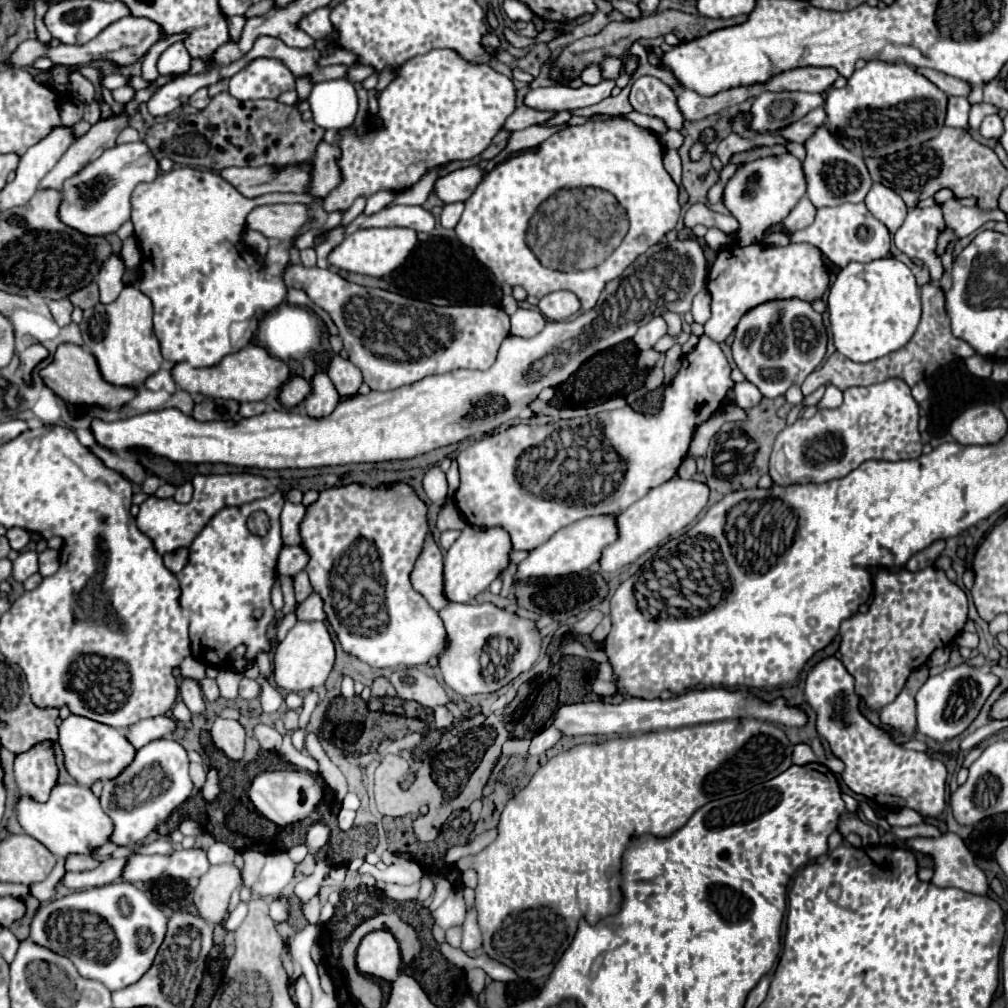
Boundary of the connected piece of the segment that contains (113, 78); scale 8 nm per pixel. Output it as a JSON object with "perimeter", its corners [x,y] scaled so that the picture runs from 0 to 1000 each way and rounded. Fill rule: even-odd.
{"perimeter":[[[118,71],[116,72],[110,72],[107,74],[104,74],[100,78],[100,85],[105,86],[106,88],[112,90],[113,88],[116,88],[118,86],[121,86],[126,83],[128,75],[124,75]]]}

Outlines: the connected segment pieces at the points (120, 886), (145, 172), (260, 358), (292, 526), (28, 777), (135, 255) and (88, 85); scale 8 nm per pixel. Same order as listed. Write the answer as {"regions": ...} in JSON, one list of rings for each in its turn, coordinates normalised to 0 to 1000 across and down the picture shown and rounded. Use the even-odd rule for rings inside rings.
{"regions":[[[[128,874],[74,884],[39,902],[31,916],[31,932],[74,955],[80,969],[116,983],[136,975],[152,957],[164,932],[166,910]]],[[[142,140],[122,142],[106,148],[98,158],[88,162],[78,174],[66,178],[63,184],[63,201],[59,215],[68,225],[84,233],[114,231],[130,215],[130,191],[138,180],[150,180],[158,174],[158,162]]],[[[249,342],[231,352],[225,352],[213,364],[189,364],[188,360],[176,360],[172,362],[170,372],[176,384],[186,390],[199,390],[203,394],[231,396],[235,400],[245,400],[245,398],[263,398],[267,390],[277,388],[287,378],[289,368],[285,360],[281,360],[279,356],[273,356],[261,344]]],[[[289,497],[283,499],[281,509],[279,509],[279,529],[281,529],[281,539],[283,541],[299,541],[299,529],[297,529],[297,521],[303,513],[303,503],[301,501],[293,501]]],[[[43,737],[43,741],[35,741],[35,745],[17,749],[15,775],[19,781],[19,789],[31,789],[37,795],[47,795],[47,789],[57,777],[53,737]]],[[[126,235],[122,239],[122,257],[124,257],[124,265],[132,267],[140,261],[140,247],[134,235]]],[[[76,68],[70,70],[68,82],[70,82],[72,90],[74,90],[74,98],[76,98],[76,100],[80,100],[80,102],[90,102],[90,100],[92,100],[92,96],[94,96],[94,86],[92,86],[92,82],[90,82],[88,78],[84,78]]]]}

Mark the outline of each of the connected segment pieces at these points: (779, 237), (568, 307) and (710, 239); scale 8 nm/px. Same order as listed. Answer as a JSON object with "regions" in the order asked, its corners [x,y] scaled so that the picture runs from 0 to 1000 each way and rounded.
{"regions":[[[[769,229],[769,231],[763,231],[757,237],[757,241],[767,243],[767,245],[777,245],[777,243],[783,243],[783,233],[779,229]]],[[[549,289],[535,299],[535,307],[543,316],[557,318],[574,311],[576,301],[574,301],[574,295],[566,289]]],[[[705,225],[705,227],[701,229],[699,239],[701,239],[701,243],[703,243],[707,249],[713,249],[713,247],[717,247],[721,241],[725,241],[725,237],[723,237],[717,229],[713,229],[711,225],[709,225],[709,227]]]]}

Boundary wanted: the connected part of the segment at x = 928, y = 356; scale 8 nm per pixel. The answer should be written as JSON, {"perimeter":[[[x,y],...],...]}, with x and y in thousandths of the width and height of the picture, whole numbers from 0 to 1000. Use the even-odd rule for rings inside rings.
{"perimeter":[[[928,281],[918,283],[914,287],[914,301],[916,301],[914,320],[912,320],[908,332],[904,334],[904,338],[898,344],[894,344],[892,348],[888,348],[888,350],[884,350],[880,354],[864,358],[864,360],[846,360],[844,356],[836,354],[834,350],[826,350],[813,366],[809,366],[799,376],[799,380],[795,382],[797,384],[797,392],[807,390],[813,382],[822,382],[824,380],[830,386],[838,388],[838,386],[850,384],[850,382],[874,380],[874,378],[884,376],[884,374],[896,376],[902,384],[906,384],[914,376],[920,376],[922,372],[926,372],[932,364],[936,364],[936,362],[939,362],[939,360],[943,360],[947,356],[959,356],[959,354],[967,352],[963,342],[955,340],[953,336],[947,336],[947,332],[943,332],[941,316],[939,316],[939,311],[938,311],[938,293],[936,293],[932,283],[928,283]]]}

